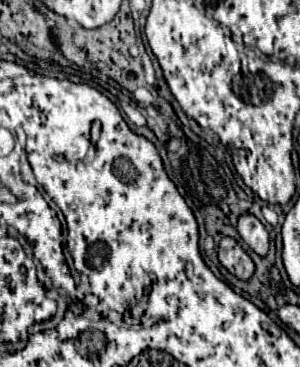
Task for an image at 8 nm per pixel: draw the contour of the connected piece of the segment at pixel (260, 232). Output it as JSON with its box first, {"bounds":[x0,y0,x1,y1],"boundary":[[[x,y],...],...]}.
{"bounds":[237,212,269,256],"boundary":[[[245,212],[237,220],[237,232],[241,234],[243,242],[253,248],[259,256],[265,256],[269,250],[269,232],[253,214]]]}

